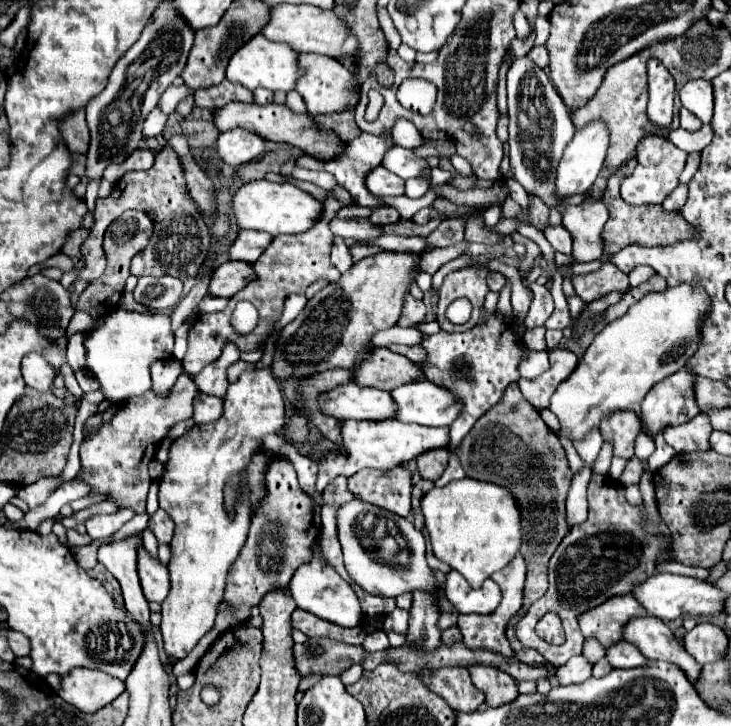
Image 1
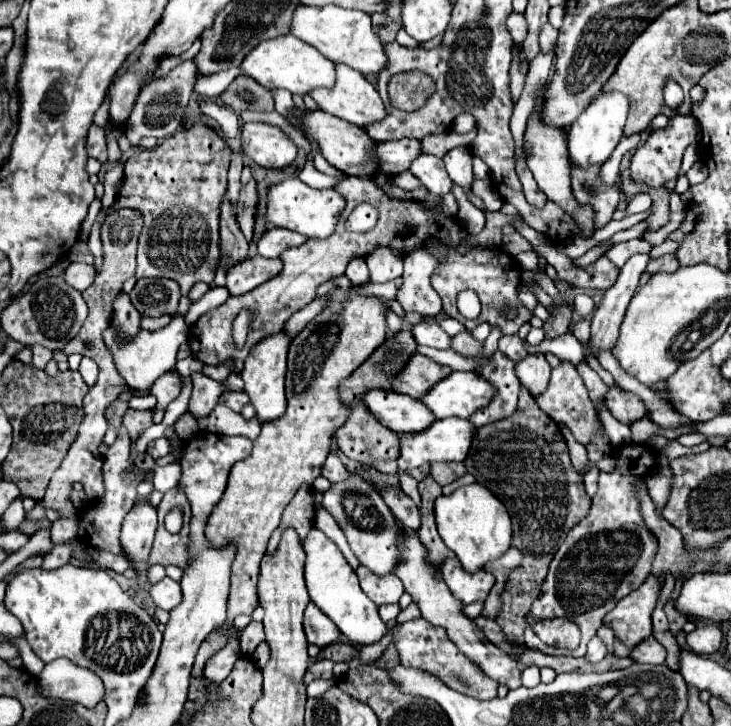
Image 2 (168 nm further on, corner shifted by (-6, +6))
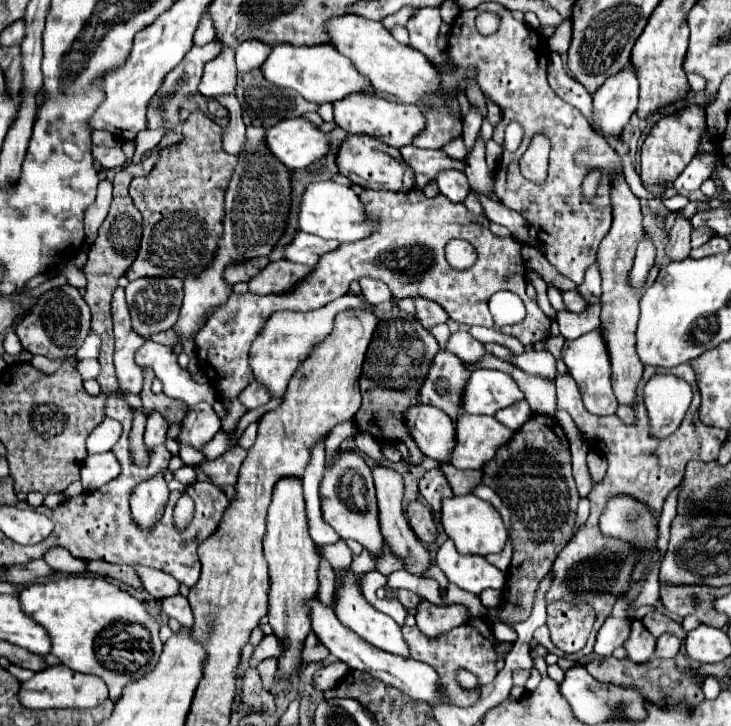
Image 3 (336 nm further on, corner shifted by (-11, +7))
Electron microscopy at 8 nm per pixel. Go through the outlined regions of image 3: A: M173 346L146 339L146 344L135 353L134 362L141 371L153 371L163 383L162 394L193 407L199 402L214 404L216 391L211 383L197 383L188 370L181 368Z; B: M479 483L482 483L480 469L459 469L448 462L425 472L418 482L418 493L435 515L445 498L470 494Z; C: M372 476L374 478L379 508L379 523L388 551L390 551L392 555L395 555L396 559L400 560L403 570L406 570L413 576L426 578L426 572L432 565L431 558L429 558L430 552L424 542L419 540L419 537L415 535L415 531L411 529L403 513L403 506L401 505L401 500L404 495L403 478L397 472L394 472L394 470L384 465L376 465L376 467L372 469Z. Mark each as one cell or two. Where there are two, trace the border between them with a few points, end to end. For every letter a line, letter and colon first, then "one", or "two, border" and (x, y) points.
A: one
B: two, border (439, 466), (439, 470), (454, 494)
C: one

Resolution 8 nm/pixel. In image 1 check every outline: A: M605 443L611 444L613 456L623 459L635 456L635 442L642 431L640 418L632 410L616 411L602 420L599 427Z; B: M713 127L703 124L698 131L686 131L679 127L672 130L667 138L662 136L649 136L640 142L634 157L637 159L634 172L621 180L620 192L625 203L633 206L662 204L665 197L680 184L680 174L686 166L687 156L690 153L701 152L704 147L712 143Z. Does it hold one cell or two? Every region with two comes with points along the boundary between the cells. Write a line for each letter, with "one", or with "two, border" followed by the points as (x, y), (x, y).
A: one
B: two, border (666, 138), (678, 147), (689, 154)

